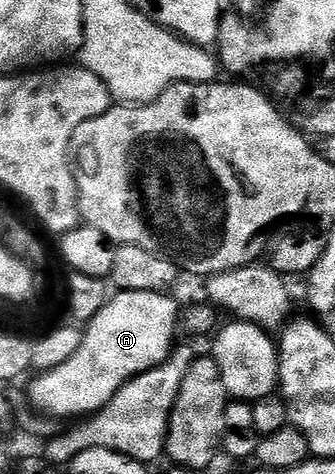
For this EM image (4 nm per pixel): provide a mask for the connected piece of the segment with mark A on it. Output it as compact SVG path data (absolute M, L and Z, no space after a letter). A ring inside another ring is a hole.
M119 291L116 292L108 301L101 311L97 313L97 316L84 328L83 341L81 343L81 348L77 349L77 353L70 358L70 361L60 363L55 368L51 368L48 371L40 372L35 379L32 381L29 387L29 397L31 400L30 404L34 410L37 410L40 414L44 416L58 419L57 417L63 419L65 417L77 417L76 419L81 419L84 417L89 417L94 415L96 412L100 411L105 405L113 399L113 397L120 391L120 389L132 379L134 376L139 376L143 372L147 372L151 368L155 368L159 364L163 364L168 357L171 355L175 348L175 333L177 331L177 323L181 321L181 309L179 311L176 303L171 299L171 295L166 292L159 293L148 293L148 292L138 292L133 293L132 291Z

